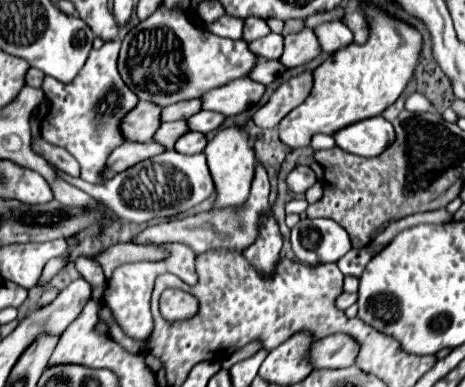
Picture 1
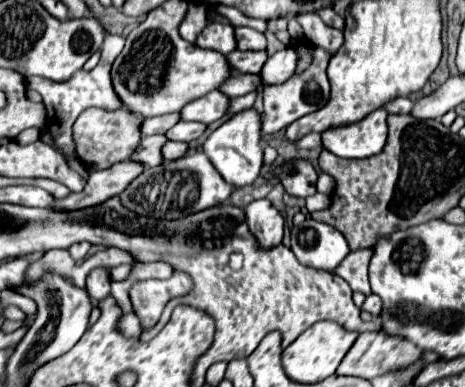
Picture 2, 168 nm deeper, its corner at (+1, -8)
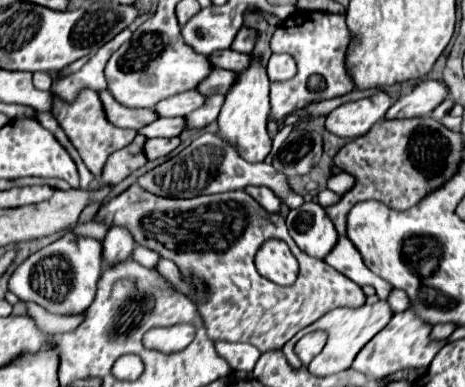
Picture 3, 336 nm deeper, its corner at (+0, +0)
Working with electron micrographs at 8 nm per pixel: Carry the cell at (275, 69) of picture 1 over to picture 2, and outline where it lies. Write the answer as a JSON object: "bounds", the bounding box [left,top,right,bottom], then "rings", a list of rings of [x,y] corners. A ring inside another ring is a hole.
{"bounds":[221,72,259,98],"rings":[[[233,72],[229,76],[229,80],[225,80],[225,84],[221,84],[221,92],[225,92],[225,96],[237,98],[243,94],[253,92],[259,86],[259,74],[241,74],[241,72]]]}

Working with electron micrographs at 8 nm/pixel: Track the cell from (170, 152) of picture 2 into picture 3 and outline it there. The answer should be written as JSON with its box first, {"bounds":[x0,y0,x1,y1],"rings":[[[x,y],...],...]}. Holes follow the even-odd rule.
{"bounds":[144,138,180,160],"rings":[[[150,138],[150,140],[146,140],[144,152],[146,152],[148,160],[154,160],[154,158],[170,154],[178,144],[180,144],[180,138]]]}

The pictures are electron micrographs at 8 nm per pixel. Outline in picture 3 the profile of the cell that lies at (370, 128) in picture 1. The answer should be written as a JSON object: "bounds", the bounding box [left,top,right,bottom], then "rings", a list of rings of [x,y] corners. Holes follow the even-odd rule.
{"bounds":[326,94,392,138],"rings":[[[376,94],[366,100],[348,102],[326,116],[326,130],[340,138],[358,138],[370,132],[370,128],[380,122],[392,100],[388,94]]]}

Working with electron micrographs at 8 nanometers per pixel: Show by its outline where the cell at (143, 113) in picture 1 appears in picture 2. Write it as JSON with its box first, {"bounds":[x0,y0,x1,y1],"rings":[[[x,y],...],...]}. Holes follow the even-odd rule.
{"bounds":[73,108,143,170],"rings":[[[89,108],[85,110],[73,124],[73,142],[75,142],[75,152],[93,170],[105,170],[111,168],[117,162],[129,160],[129,156],[135,152],[137,144],[141,142],[141,126],[143,118],[135,116],[133,112],[119,108],[119,110],[101,110],[101,108]]]}

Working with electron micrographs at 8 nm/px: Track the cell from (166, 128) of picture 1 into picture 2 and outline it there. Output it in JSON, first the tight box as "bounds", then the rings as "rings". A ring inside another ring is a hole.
{"bounds":[129,136,167,168],"rings":[[[145,136],[129,160],[141,162],[141,164],[147,166],[147,168],[159,166],[159,164],[163,162],[161,148],[163,148],[165,142],[167,142],[165,136]]]}

